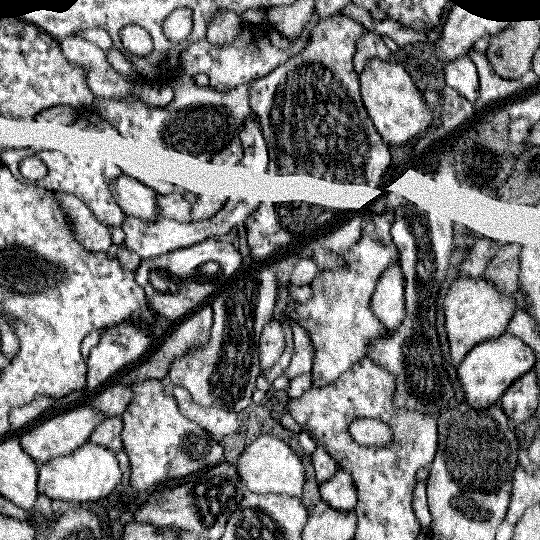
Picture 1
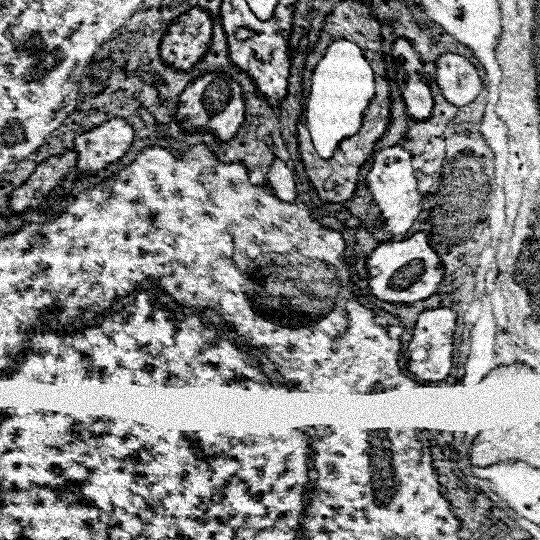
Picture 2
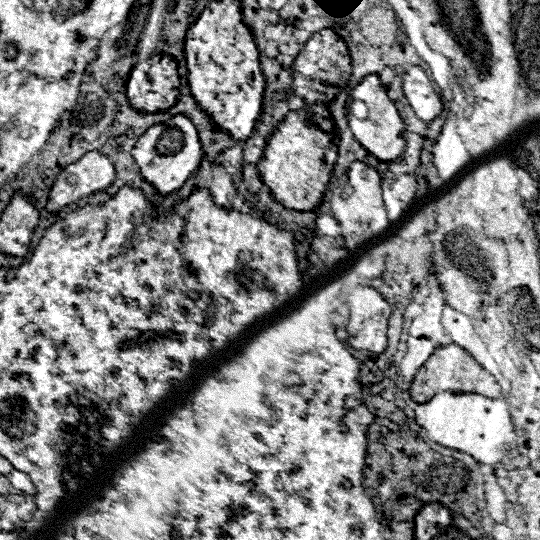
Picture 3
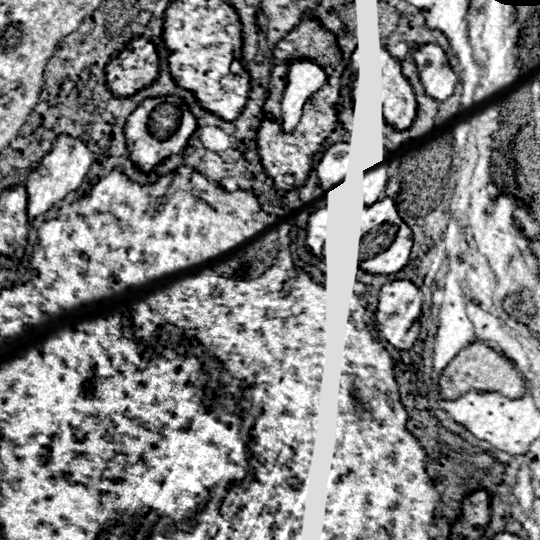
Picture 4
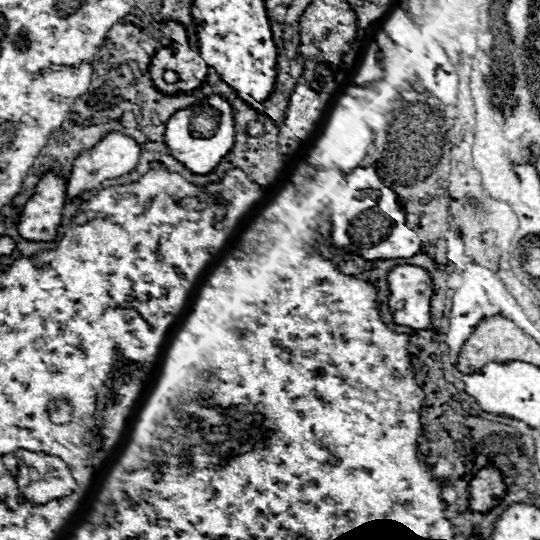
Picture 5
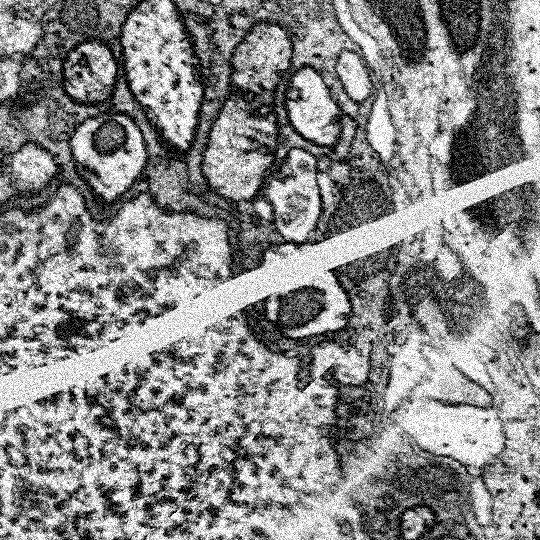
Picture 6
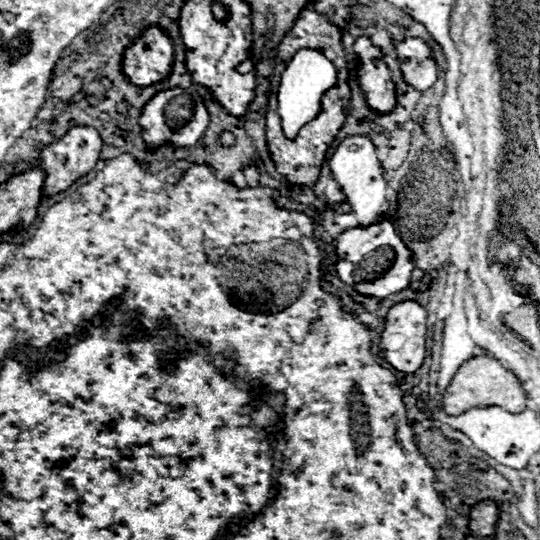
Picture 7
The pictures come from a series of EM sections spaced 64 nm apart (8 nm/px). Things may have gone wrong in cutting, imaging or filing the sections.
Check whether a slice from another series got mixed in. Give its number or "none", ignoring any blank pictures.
1

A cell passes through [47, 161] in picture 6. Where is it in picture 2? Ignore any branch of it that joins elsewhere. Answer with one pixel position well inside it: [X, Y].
[98, 149]

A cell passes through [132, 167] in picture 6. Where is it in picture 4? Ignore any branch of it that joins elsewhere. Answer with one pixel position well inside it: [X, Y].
[144, 150]

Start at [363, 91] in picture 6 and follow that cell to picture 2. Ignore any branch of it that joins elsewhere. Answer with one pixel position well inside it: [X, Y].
[459, 81]

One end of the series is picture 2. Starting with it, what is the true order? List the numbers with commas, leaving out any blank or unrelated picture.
2, 7, 4, 5, 3, 6

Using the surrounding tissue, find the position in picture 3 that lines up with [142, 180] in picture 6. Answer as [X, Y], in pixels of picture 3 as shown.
[196, 184]

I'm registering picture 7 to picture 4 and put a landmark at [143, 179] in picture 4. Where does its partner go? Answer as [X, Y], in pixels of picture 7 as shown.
[151, 175]

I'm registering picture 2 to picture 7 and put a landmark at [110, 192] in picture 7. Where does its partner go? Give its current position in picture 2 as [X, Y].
[140, 189]

